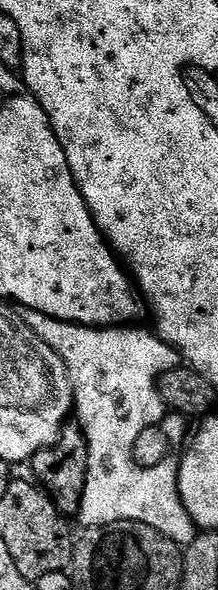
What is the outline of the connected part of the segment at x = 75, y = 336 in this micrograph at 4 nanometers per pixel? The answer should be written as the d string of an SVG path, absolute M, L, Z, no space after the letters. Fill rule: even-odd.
M37 310L19 311L20 318L26 323L45 342L50 348L54 348L57 356L63 360L68 369L68 375L72 381L72 388L74 391L74 414L78 419L78 425L84 431L86 440L88 441L88 471L86 472L86 484L84 485L84 495L80 501L80 508L78 511L78 518L81 518L85 523L85 527L91 528L93 526L109 526L111 522L141 522L155 531L162 532L173 543L179 546L187 546L192 543L198 533L198 528L193 519L188 515L185 506L181 502L180 493L177 490L178 472L180 466L174 466L174 456L172 456L172 466L164 466L162 463L156 467L142 468L133 458L133 450L135 441L142 436L142 432L152 427L159 427L164 419L166 407L162 396L160 395L159 381L162 375L171 370L177 369L181 365L182 359L180 354L170 344L162 341L159 336L151 329L139 330L139 325L125 324L123 326L79 326L73 322L63 322L62 320L54 320L54 316L46 316Z

